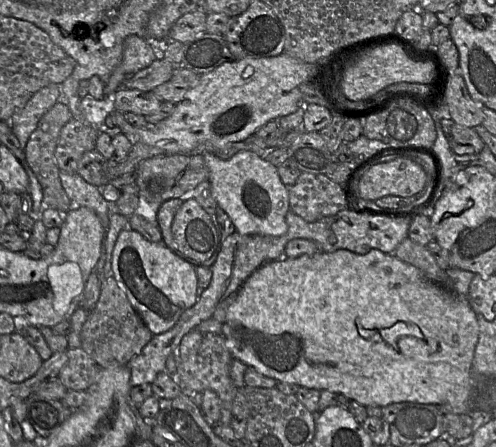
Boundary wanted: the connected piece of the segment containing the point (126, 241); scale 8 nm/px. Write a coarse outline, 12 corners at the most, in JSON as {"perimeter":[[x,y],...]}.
{"perimeter":[[129,225],[112,277],[153,335],[194,306],[195,266]]}

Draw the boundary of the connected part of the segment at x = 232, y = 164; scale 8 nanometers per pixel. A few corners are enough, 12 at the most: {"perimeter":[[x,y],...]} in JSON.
{"perimeter":[[252,151],[202,155],[242,235],[287,232],[289,191]]}

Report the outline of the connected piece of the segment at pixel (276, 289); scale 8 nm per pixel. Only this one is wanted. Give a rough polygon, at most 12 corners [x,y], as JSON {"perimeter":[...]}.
{"perimeter":[[394,254],[283,257],[222,335],[279,382],[469,416],[468,299]]}

